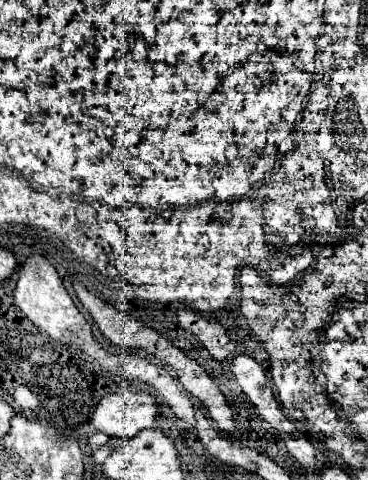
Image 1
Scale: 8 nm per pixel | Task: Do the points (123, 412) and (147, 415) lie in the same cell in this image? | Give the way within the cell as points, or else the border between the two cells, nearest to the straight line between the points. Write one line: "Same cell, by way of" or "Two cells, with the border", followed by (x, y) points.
Same cell, by way of (135, 413)

